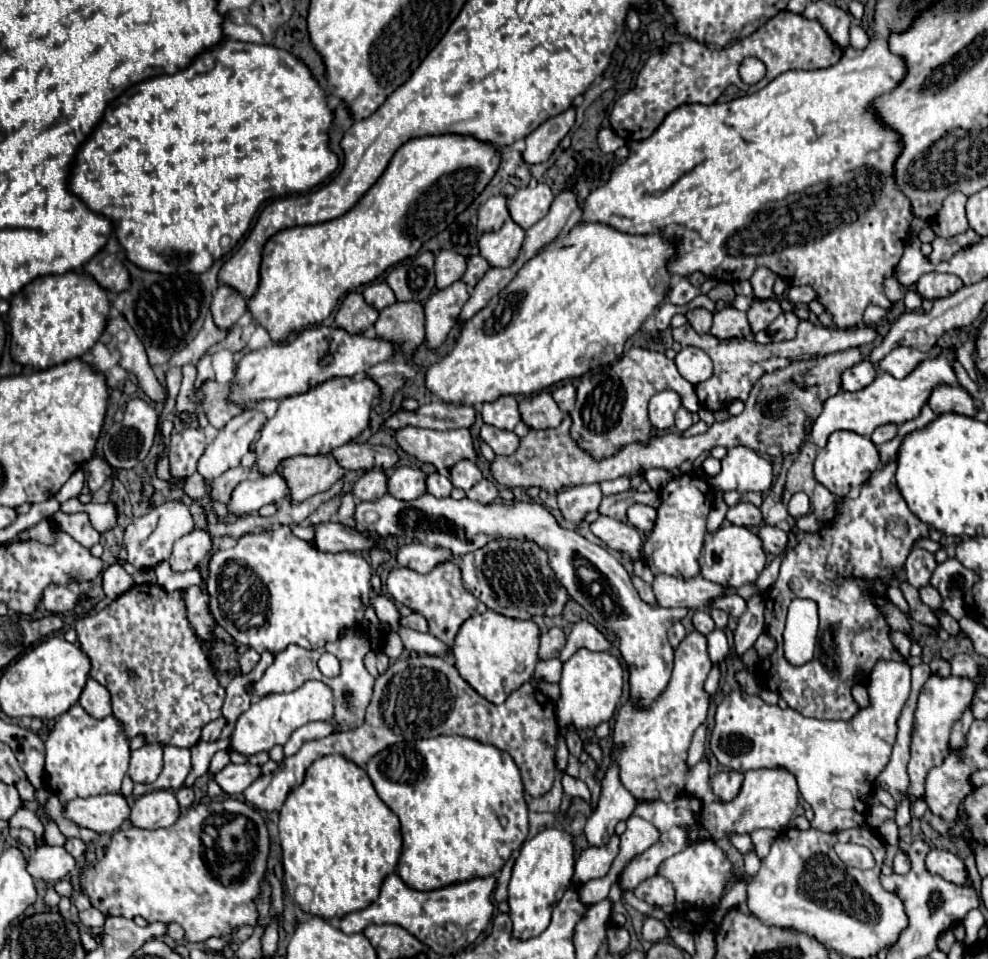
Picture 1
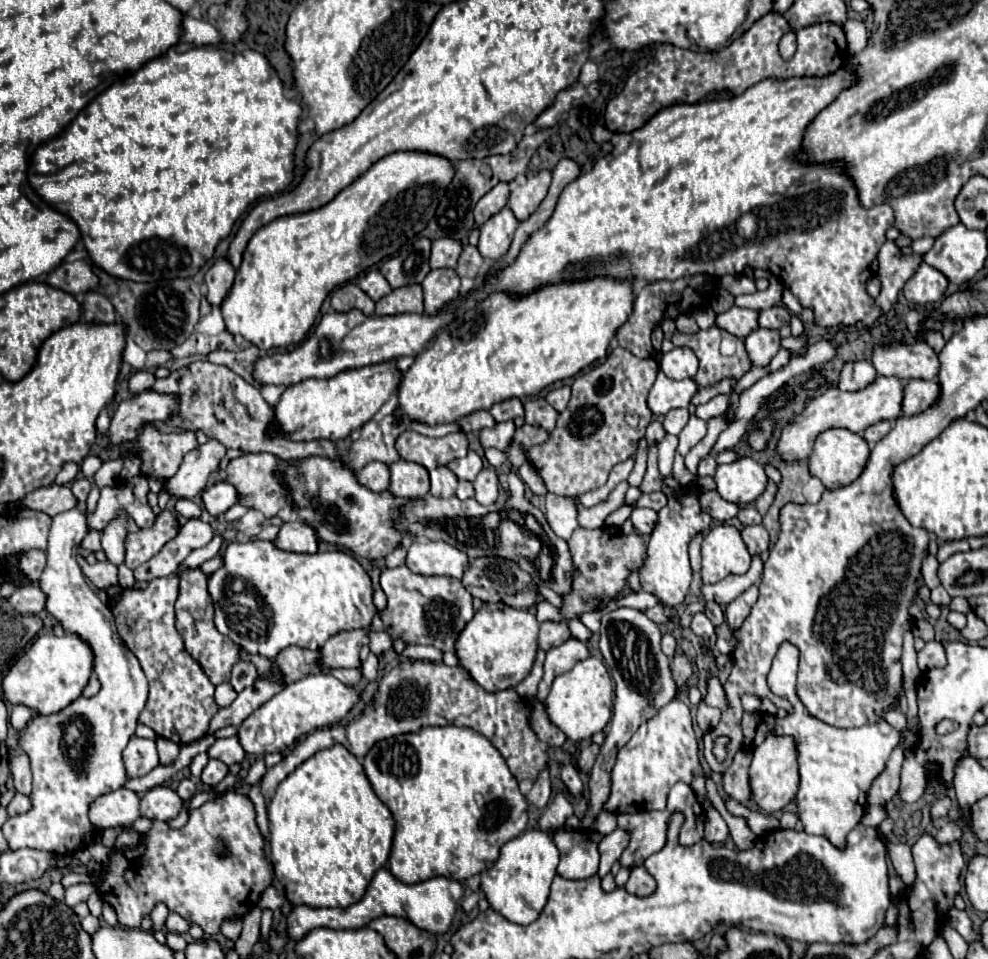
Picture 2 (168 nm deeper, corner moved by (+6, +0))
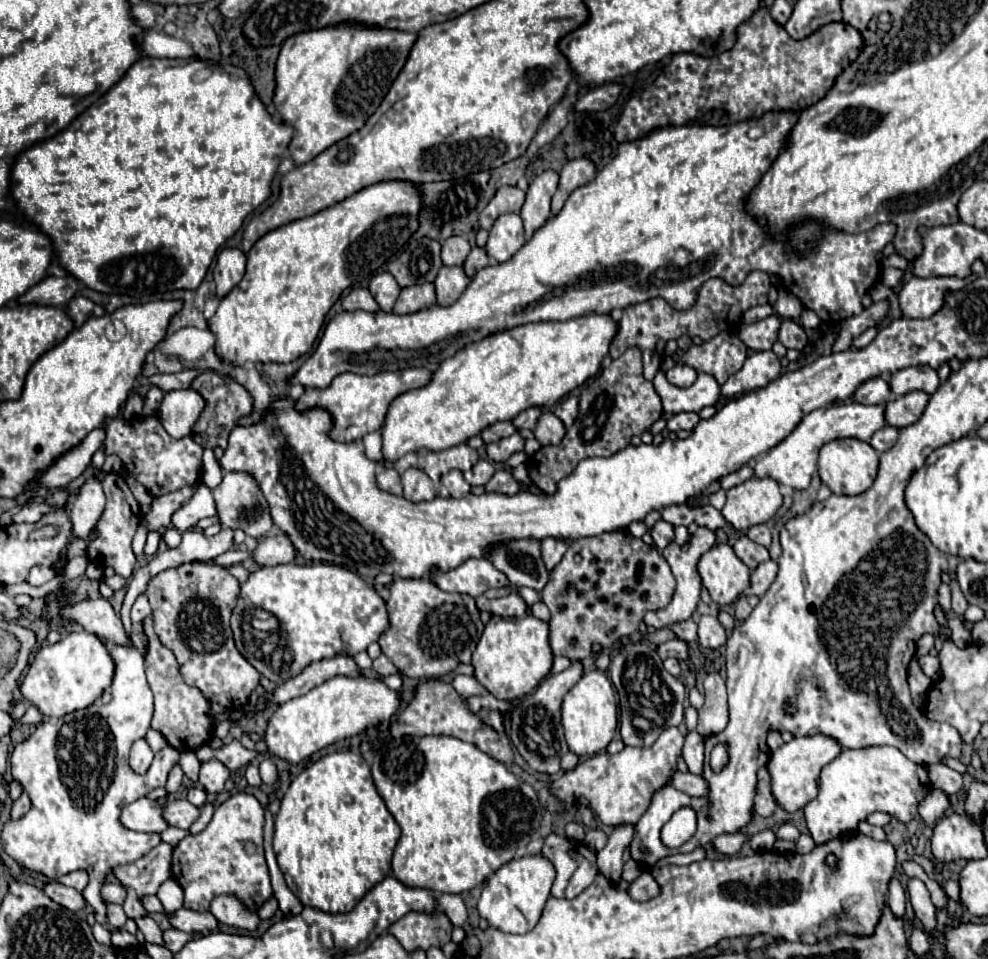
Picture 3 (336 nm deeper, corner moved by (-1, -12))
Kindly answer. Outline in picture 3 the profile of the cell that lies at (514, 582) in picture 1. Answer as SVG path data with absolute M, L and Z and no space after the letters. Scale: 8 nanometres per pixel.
M489 589L481 597L477 597L477 607L503 617L527 615L525 601L513 589Z

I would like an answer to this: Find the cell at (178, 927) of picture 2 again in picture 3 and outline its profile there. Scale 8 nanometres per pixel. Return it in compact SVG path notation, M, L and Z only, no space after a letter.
M181 907L175 913L171 913L169 923L171 923L173 929L185 931L189 935L215 931L217 925L219 925L217 919L209 911L191 911L191 909L185 909L185 907Z

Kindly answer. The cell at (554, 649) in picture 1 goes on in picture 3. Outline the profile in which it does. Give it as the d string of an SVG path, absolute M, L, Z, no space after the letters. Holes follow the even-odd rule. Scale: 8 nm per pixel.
M613 531L583 541L571 541L541 591L541 599L551 611L551 649L555 655L563 655L571 661L589 657L593 643L611 649L617 641L629 639L639 629L647 611L667 607L673 593L675 579L667 561L653 545L643 543L643 539L627 531ZM579 615L587 615L587 623Z

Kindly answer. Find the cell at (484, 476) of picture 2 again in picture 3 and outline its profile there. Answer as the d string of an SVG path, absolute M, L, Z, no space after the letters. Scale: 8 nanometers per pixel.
M501 469L501 471L497 471L497 473L489 479L489 483L485 485L485 489L491 491L491 493L495 491L495 493L505 493L505 495L515 495L515 493L527 489L527 485L515 481L513 475L511 475L511 471Z

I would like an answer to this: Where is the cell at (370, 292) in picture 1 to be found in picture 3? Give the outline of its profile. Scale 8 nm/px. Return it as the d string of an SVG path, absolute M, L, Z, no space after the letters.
M379 273L375 275L371 281L369 281L369 291L371 295L375 297L375 301L379 303L379 307L383 311L391 311L397 297L399 297L399 291L401 287L397 285L397 281L391 277L391 273Z

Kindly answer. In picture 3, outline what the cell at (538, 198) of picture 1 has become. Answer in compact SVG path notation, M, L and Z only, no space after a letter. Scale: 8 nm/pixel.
M545 171L537 175L527 189L527 201L521 209L521 219L525 225L525 237L531 237L539 225L551 217L551 197L557 191L559 175L555 171Z

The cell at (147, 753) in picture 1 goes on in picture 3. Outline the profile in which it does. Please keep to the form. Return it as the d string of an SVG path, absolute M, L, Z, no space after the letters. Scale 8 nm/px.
M145 739L135 741L131 747L131 755L129 755L129 767L135 773L145 773L149 769L151 761L153 761L153 751L147 745L147 741Z

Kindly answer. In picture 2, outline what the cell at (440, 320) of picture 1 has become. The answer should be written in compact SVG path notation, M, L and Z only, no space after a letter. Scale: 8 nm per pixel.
M434 269L422 283L424 287L424 311L428 315L438 313L448 303L460 297L460 277L452 269Z

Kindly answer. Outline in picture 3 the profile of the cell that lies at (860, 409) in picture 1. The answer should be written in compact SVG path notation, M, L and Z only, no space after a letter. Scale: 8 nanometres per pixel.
M837 403L825 409L815 409L809 415L801 419L801 423L793 429L793 433L783 439L777 447L767 451L755 461L755 479L771 477L779 485L787 485L791 489L807 489L811 483L811 477L817 469L817 453L819 449L835 439L855 437L859 441L869 441L871 435L885 427L883 407L881 405L861 405L861 403Z

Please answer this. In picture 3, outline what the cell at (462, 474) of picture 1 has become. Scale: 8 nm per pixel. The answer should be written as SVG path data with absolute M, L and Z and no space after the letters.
M479 461L473 469L469 469L465 473L465 479L469 485L485 485L493 477L493 473L495 473L495 469L489 461Z

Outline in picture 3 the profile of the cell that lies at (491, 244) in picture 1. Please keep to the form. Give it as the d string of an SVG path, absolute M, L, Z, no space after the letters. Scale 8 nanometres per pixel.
M505 213L499 215L497 221L493 223L485 249L489 257L503 263L523 247L523 241L525 235L523 235L523 223L519 213Z

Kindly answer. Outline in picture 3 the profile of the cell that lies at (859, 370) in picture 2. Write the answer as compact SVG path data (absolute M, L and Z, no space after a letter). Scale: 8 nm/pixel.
M873 377L859 385L853 397L863 405L885 405L891 399L891 389L883 377Z

